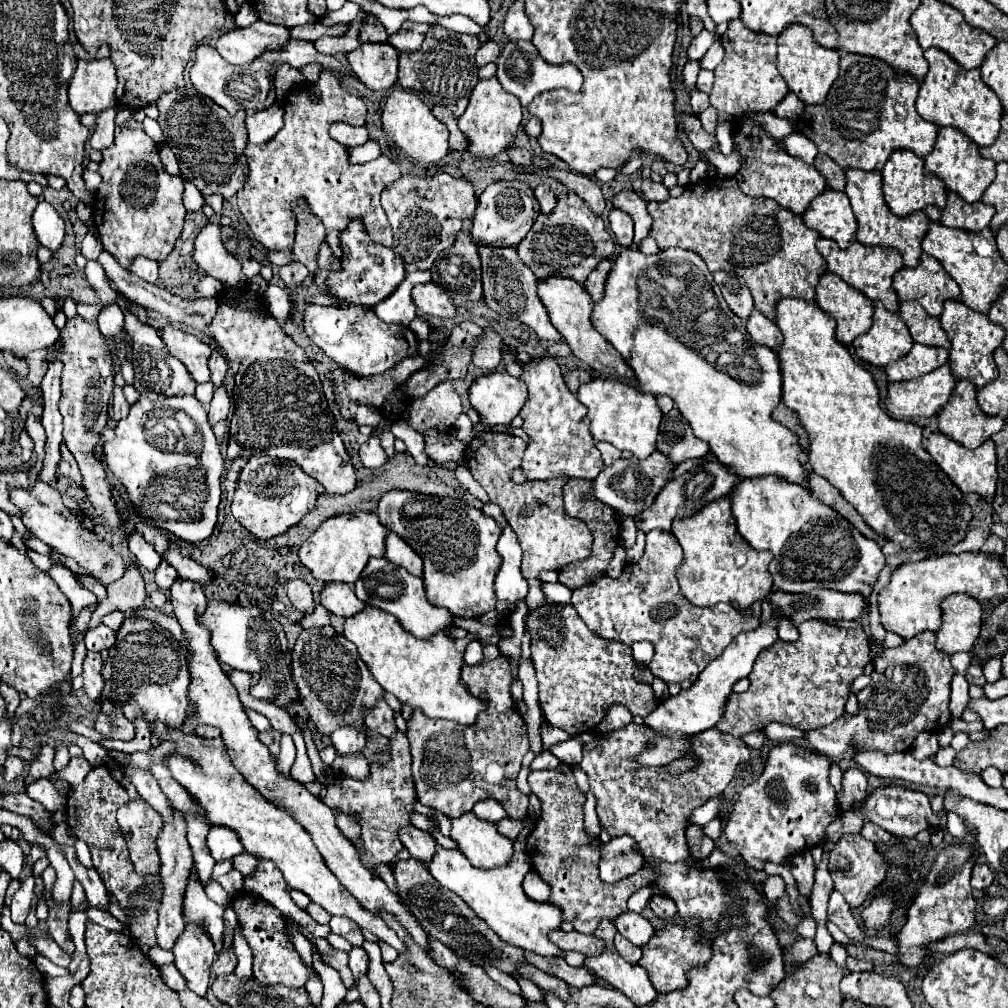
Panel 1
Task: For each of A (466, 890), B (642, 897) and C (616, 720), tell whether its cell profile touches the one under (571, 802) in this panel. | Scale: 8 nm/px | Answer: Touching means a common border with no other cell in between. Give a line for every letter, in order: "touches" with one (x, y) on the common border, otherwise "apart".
A: touches (529, 855)
B: touches (633, 893)
C: apart

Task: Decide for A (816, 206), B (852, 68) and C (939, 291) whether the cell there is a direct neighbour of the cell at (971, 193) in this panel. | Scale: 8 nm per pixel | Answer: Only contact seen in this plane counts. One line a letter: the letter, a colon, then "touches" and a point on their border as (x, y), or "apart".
A: apart
B: touches (934, 144)
C: apart

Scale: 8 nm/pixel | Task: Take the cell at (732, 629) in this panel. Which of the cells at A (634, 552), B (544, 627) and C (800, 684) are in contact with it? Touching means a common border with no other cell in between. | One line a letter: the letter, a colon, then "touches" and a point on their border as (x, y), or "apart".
A: touches (642, 554)
B: touches (593, 631)
C: apart

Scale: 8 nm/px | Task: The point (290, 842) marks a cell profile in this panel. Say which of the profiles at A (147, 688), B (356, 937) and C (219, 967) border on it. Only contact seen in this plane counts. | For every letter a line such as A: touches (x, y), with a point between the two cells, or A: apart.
A: touches (164, 726)
B: touches (348, 918)
C: apart

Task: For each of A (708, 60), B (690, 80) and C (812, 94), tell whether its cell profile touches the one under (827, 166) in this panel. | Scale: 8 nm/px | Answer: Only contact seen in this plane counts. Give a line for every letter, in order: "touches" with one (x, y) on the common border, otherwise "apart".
A: apart
B: apart
C: apart

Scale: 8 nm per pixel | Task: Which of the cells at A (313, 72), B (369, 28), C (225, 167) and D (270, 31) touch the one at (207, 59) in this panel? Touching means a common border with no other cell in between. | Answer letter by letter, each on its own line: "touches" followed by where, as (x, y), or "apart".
A: touches (313, 62)
B: touches (321, 52)
C: touches (218, 103)
D: touches (252, 60)

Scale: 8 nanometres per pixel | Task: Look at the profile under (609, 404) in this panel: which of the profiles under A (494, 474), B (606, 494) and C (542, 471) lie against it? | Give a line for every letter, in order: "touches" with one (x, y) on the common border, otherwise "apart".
A: apart
B: touches (645, 457)
C: touches (584, 417)

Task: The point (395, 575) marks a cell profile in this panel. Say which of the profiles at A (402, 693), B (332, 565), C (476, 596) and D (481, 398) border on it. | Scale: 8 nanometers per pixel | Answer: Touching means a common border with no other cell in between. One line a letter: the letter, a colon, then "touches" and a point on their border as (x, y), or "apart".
A: touches (402, 625)
B: touches (366, 566)
C: touches (433, 603)
D: apart

